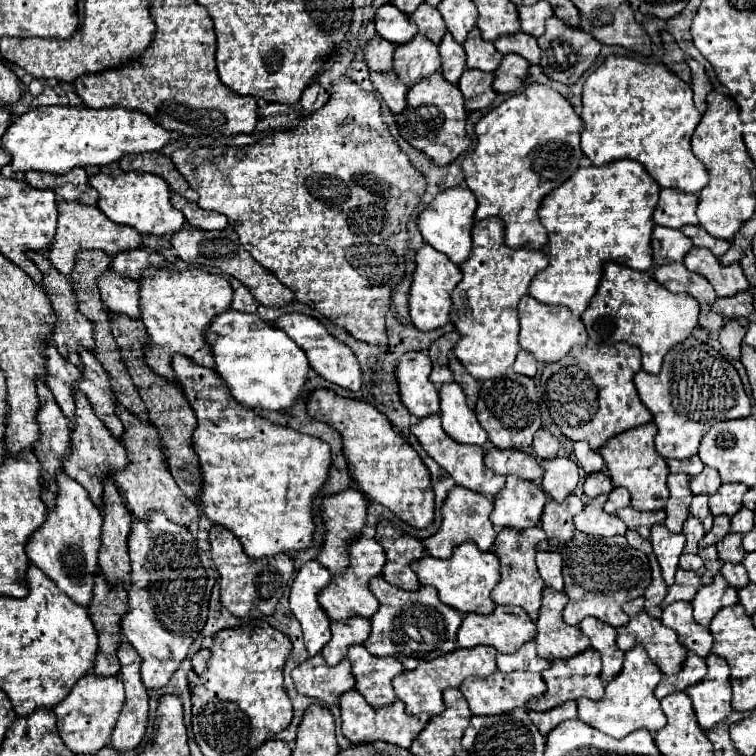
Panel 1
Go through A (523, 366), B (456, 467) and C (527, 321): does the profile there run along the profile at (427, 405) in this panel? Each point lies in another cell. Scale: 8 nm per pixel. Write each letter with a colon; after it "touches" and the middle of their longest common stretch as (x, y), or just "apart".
A: apart
B: touches (427, 416)
C: apart

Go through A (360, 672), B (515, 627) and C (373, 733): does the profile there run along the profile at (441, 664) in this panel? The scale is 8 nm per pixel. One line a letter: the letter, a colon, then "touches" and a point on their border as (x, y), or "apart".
A: touches (393, 686)
B: touches (478, 645)
C: touches (410, 713)

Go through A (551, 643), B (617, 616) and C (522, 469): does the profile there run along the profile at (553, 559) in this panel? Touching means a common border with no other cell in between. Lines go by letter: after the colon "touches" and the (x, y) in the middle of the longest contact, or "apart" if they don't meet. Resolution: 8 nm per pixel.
A: touches (553, 588)
B: touches (561, 569)
C: apart

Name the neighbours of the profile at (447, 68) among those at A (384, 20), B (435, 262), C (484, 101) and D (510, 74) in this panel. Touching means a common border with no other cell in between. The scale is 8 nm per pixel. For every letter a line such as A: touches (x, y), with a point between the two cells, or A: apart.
A: apart
B: apart
C: touches (460, 75)
D: apart

